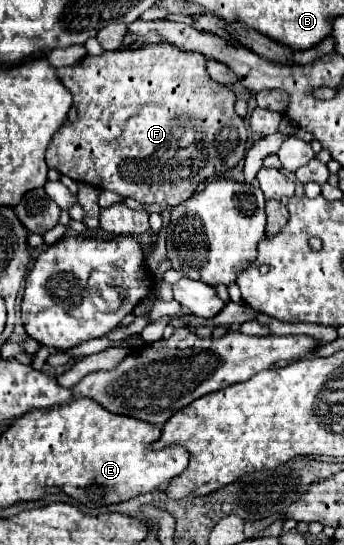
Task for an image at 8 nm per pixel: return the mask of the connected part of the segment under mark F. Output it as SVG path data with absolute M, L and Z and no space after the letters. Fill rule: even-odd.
M159 45L159 47L145 47L139 51L109 51L103 53L99 57L87 55L85 59L81 59L75 65L69 67L61 67L57 69L57 79L71 91L73 95L73 107L77 109L77 119L75 121L65 121L61 125L61 129L53 135L49 147L47 147L47 165L51 169L57 169L61 175L71 177L77 183L87 183L93 185L97 189L109 189L115 191L123 197L131 197L139 203L159 203L159 205L179 205L185 199L189 199L197 185L203 181L209 181L217 175L223 175L227 169L235 167L241 157L245 157L245 143L247 143L247 127L245 121L235 113L233 105L237 101L233 89L215 83L207 71L205 71L205 57L201 55L187 55L185 51L175 51L175 47L167 47L167 45Z

